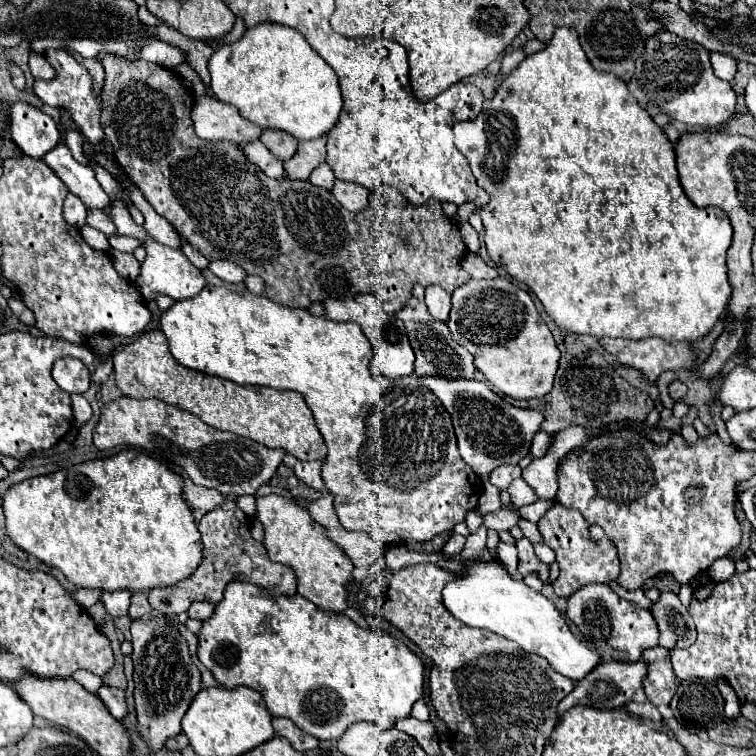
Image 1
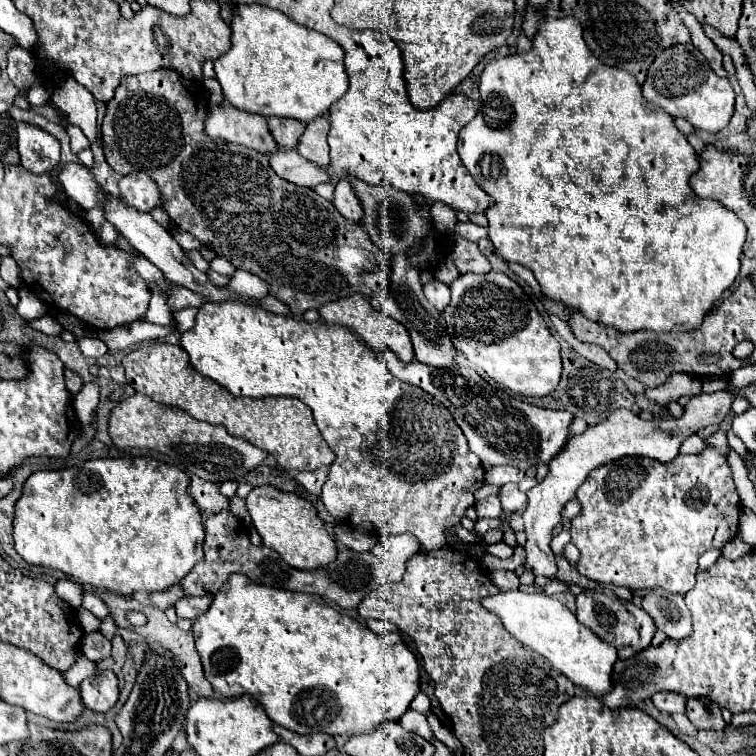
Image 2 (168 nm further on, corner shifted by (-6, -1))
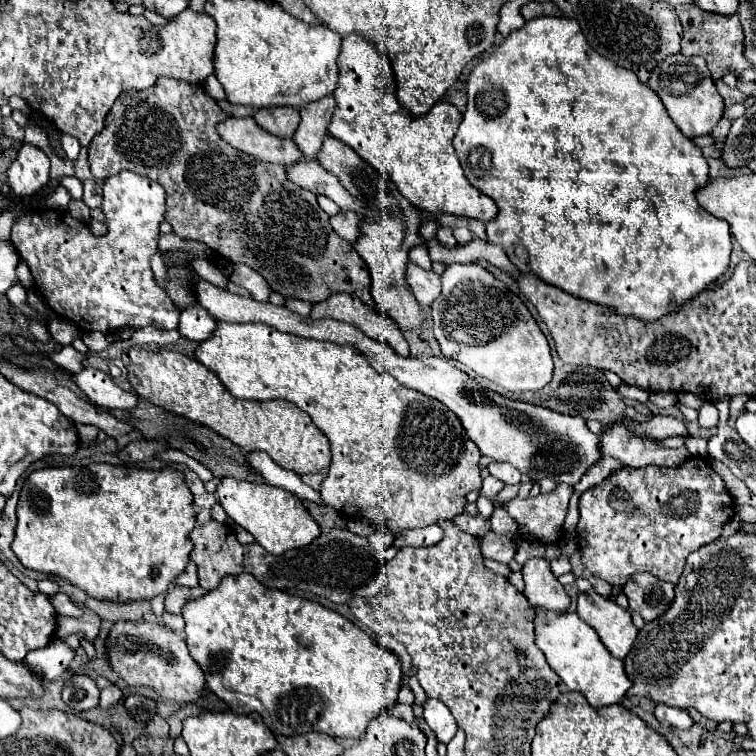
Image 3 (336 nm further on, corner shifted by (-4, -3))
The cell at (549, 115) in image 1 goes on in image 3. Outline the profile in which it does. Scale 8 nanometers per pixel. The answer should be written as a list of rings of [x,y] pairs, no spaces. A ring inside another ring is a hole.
[[[537,17],[527,21],[521,29],[511,31],[487,59],[483,59],[467,79],[467,109],[463,113],[463,121],[459,131],[453,137],[453,147],[457,159],[465,171],[465,177],[473,187],[481,193],[489,195],[497,207],[499,215],[487,223],[487,237],[489,243],[501,243],[507,249],[511,261],[519,267],[519,271],[531,271],[539,279],[569,291],[581,299],[613,307],[619,315],[637,317],[645,321],[659,319],[669,311],[677,311],[677,307],[697,295],[713,281],[717,281],[729,267],[729,253],[731,253],[731,231],[723,219],[717,219],[709,211],[705,211],[695,193],[703,189],[709,181],[709,167],[701,153],[701,149],[677,131],[677,125],[665,115],[665,107],[657,93],[641,83],[633,71],[619,67],[617,63],[597,55],[581,33],[577,21],[567,17]],[[515,245],[523,245],[529,253],[527,261],[521,261],[515,255]]]

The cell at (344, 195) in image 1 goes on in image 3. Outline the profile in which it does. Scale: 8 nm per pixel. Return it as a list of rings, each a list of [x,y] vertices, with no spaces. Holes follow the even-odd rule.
[[[341,211],[339,215],[331,217],[329,223],[331,223],[333,231],[335,231],[341,239],[345,239],[345,241],[349,241],[349,243],[355,243],[355,241],[359,239],[359,235],[361,235],[361,229],[359,229],[361,217],[359,217],[359,215],[353,215],[351,211]]]

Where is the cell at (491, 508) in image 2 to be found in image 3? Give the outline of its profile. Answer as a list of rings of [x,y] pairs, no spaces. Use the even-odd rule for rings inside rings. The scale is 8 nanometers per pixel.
[[[487,475],[487,477],[483,479],[483,487],[481,487],[481,491],[487,495],[487,499],[493,499],[493,495],[497,495],[497,491],[501,491],[501,487],[503,487],[503,483],[501,483],[499,479]]]

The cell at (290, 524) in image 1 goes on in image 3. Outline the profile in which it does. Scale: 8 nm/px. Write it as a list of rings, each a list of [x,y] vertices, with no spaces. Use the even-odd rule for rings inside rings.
[[[223,477],[217,485],[217,499],[225,513],[243,529],[247,529],[255,541],[265,547],[273,555],[281,555],[287,549],[303,547],[313,541],[321,529],[309,515],[309,511],[303,507],[301,499],[285,489],[273,487],[273,485],[259,485],[249,481],[239,481],[233,477]]]

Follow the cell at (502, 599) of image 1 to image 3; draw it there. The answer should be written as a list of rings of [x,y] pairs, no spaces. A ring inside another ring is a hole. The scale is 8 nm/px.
[[[537,609],[535,613],[535,643],[543,651],[549,667],[561,677],[569,691],[585,695],[593,707],[607,707],[623,701],[633,683],[625,673],[623,661],[609,655],[605,645],[597,639],[597,633],[575,613],[541,615]]]

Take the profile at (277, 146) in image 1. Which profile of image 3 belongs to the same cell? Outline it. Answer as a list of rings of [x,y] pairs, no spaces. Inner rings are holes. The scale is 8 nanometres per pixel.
[[[263,107],[253,113],[253,119],[269,133],[291,139],[299,127],[299,111],[293,107]]]

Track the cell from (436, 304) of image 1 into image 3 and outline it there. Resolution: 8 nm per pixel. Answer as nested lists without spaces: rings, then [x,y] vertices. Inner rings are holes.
[[[407,263],[407,271],[405,271],[405,279],[407,279],[407,287],[413,293],[413,297],[417,299],[417,303],[429,311],[433,299],[437,299],[437,295],[441,293],[441,281],[439,275],[433,271],[425,271],[415,263]]]

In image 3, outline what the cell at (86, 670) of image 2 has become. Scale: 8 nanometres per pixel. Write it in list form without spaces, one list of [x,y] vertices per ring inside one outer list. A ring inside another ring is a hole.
[[[53,641],[47,647],[33,649],[25,655],[23,663],[43,679],[55,679],[67,673],[67,667],[73,659],[73,649],[63,641]],[[55,647],[55,649],[53,649]]]

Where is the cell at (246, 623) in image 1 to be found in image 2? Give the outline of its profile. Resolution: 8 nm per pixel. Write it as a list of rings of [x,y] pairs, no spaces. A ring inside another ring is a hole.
[[[231,575],[227,579],[227,585],[223,585],[223,589],[213,597],[211,609],[193,621],[193,635],[195,635],[195,645],[199,649],[199,655],[201,655],[205,677],[217,693],[221,693],[223,697],[239,697],[243,693],[249,693],[265,707],[271,721],[275,721],[277,725],[287,727],[295,733],[301,733],[301,735],[307,735],[307,733],[355,735],[361,731],[373,731],[379,723],[383,723],[387,719],[399,721],[399,717],[409,709],[409,703],[413,701],[413,697],[421,691],[419,661],[417,661],[415,653],[403,643],[399,633],[375,633],[367,625],[361,625],[359,621],[335,611],[317,595],[305,595],[305,593],[293,593],[293,591],[283,591],[283,589],[275,589],[275,587],[255,585],[245,575]]]

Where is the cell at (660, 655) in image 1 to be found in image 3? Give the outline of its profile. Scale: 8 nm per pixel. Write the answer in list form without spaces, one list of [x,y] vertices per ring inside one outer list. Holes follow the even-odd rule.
[[[659,703],[655,707],[655,717],[657,717],[657,721],[661,721],[669,727],[675,727],[675,729],[691,729],[693,723],[695,723],[685,709],[669,707],[669,705],[663,705],[663,703]]]

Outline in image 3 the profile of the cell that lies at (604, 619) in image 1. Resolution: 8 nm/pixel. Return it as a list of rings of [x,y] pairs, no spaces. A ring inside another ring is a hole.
[[[581,593],[577,599],[577,615],[597,631],[601,643],[613,657],[625,659],[637,637],[637,627],[633,625],[629,611],[623,611],[609,601],[607,607],[595,601],[595,593]]]

